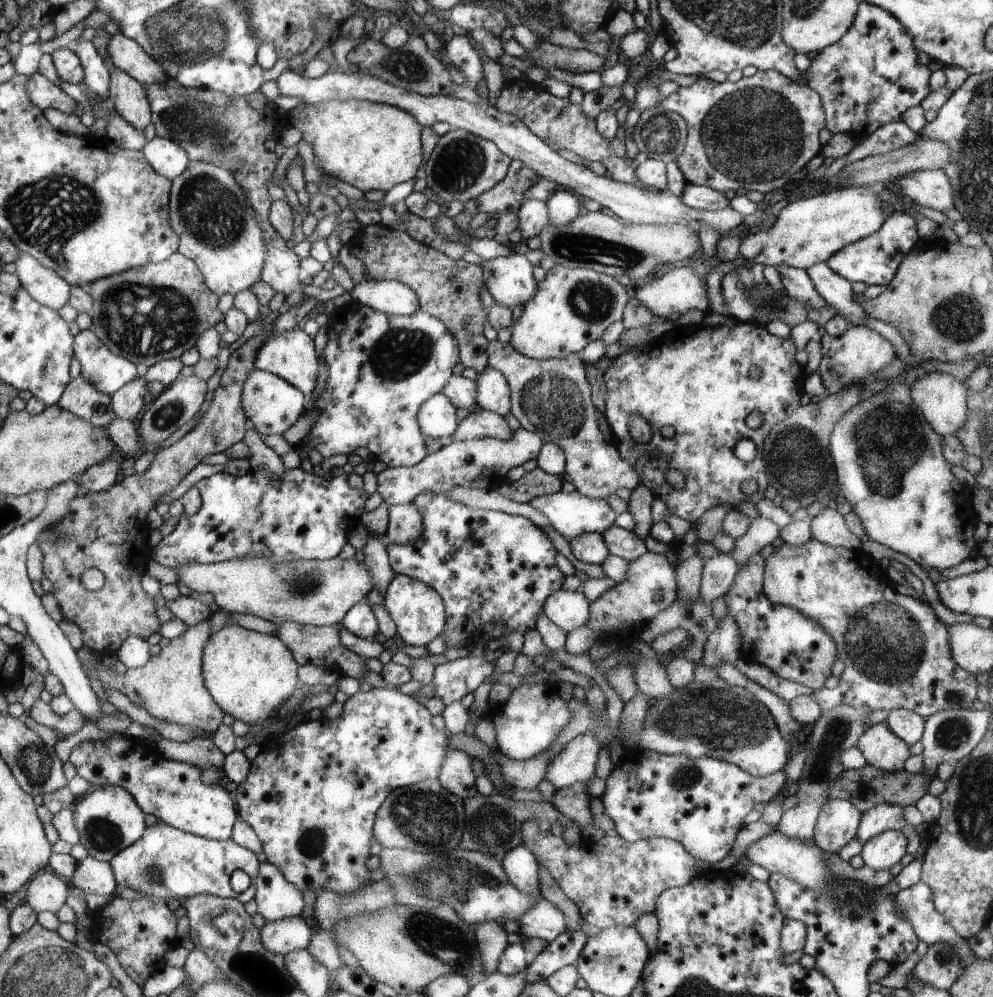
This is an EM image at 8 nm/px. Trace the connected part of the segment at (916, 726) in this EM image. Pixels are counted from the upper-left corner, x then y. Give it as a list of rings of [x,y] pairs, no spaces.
[[[905,709],[889,711],[884,723],[891,728],[895,736],[912,745],[922,740],[926,731],[926,718]]]

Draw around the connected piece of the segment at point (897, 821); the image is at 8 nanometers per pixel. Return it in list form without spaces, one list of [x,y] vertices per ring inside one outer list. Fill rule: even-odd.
[[[880,804],[872,811],[863,813],[862,822],[859,824],[857,838],[862,844],[868,843],[874,836],[888,832],[888,830],[909,830],[911,826],[906,823],[903,816],[904,807],[898,804]]]

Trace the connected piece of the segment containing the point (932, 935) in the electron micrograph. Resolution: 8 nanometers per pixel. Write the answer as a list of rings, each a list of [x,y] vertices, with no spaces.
[[[920,880],[920,882],[914,886],[910,886],[910,888],[895,894],[894,910],[896,910],[896,914],[900,914],[904,920],[908,920],[908,922],[916,928],[919,940],[924,941],[928,947],[934,946],[934,944],[938,944],[938,942],[944,942],[944,944],[952,946],[952,948],[958,952],[960,962],[963,965],[976,959],[973,958],[973,953],[970,951],[968,939],[964,938],[964,936],[960,936],[960,934],[958,934],[958,932],[948,923],[948,920],[936,910],[936,906],[934,906],[934,892],[932,892],[932,888],[930,888],[926,882]]]

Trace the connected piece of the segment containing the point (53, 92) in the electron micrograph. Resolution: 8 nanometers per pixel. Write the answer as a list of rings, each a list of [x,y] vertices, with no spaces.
[[[38,71],[28,76],[28,94],[30,100],[43,110],[54,108],[64,114],[78,116],[76,109],[80,102],[68,96],[62,88],[54,85]]]

